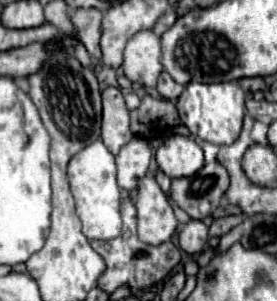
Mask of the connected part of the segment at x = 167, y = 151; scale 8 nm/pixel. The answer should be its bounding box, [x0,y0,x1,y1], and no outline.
[156,134,204,178]

